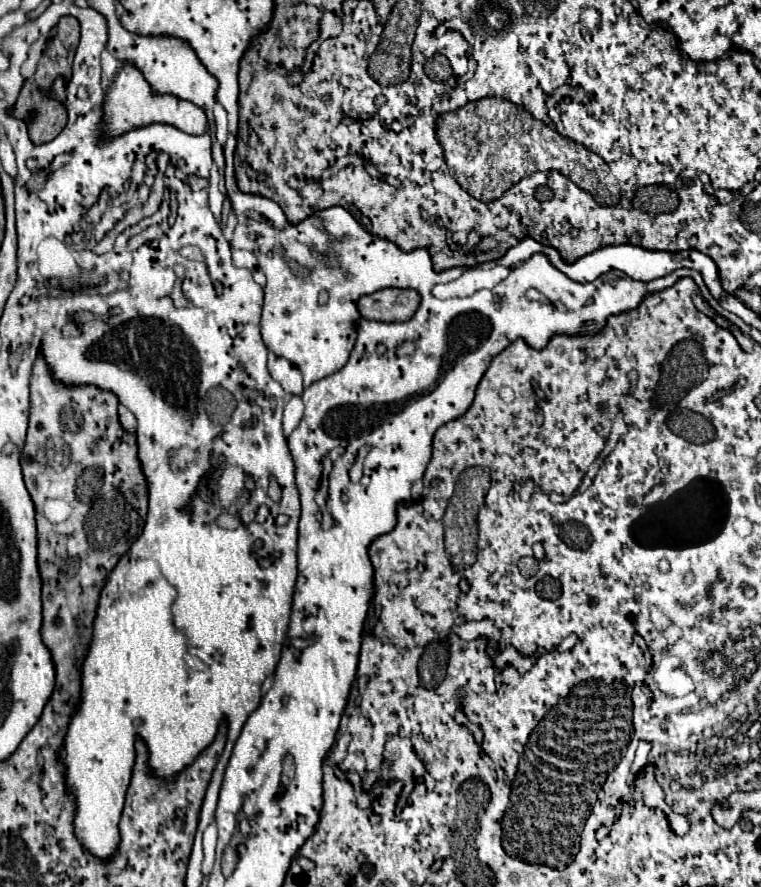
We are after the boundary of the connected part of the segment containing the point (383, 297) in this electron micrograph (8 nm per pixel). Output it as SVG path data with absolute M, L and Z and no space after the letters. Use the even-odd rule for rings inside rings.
M384 288L358 300L358 312L366 320L380 322L404 322L414 316L420 304L420 296L414 290Z

